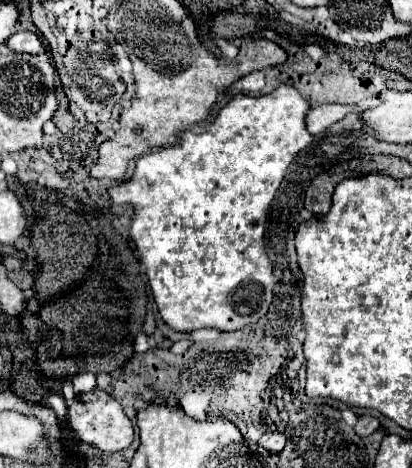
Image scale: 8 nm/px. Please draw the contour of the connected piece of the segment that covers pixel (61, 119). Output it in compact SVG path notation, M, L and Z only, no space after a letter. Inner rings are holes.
M58 96L58 102L60 102L60 106L58 106L56 114L54 114L54 124L58 126L58 130L68 132L68 130L74 128L74 124L76 124L78 120L76 120L76 118L72 116L72 112L68 110L68 98L66 98L66 96Z

